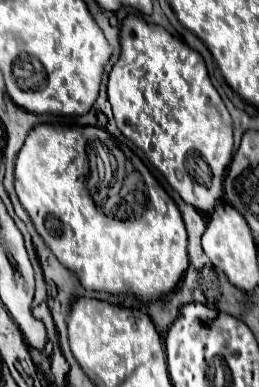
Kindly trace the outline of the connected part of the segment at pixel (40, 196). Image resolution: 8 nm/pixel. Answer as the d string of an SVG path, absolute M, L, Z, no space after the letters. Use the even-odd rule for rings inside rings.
M38 125L30 131L26 145L20 149L16 157L16 195L22 203L22 207L28 211L36 231L42 235L50 251L56 255L56 259L78 275L82 285L92 291L106 291L114 295L122 293L134 293L138 297L146 299L158 299L170 293L178 281L182 279L182 273L188 267L188 253L186 253L186 227L182 225L182 215L178 213L176 203L168 197L168 193L162 189L162 185L148 173L142 171L142 179L148 187L148 203L146 211L140 217L132 219L116 219L108 217L104 211L100 211L90 197L86 189L86 173L88 173L88 157L84 147L84 137L78 127L58 127L58 125ZM46 215L56 215L62 221L62 235L50 235L44 221Z

